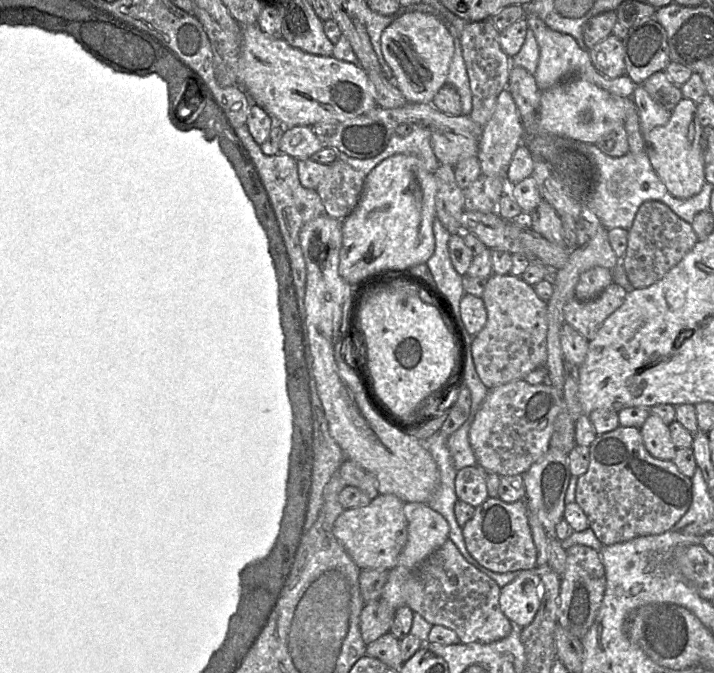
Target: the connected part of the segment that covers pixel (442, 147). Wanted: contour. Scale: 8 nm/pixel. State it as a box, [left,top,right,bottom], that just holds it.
[431,130,479,167]

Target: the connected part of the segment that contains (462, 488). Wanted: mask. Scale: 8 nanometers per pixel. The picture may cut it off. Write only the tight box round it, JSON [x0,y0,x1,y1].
[455,465,488,508]

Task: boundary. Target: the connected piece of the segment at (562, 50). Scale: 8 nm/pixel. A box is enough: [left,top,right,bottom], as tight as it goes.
[523,13,636,97]

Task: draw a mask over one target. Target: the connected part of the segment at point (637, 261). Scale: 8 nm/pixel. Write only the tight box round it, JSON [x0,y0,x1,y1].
[620,201,697,289]

